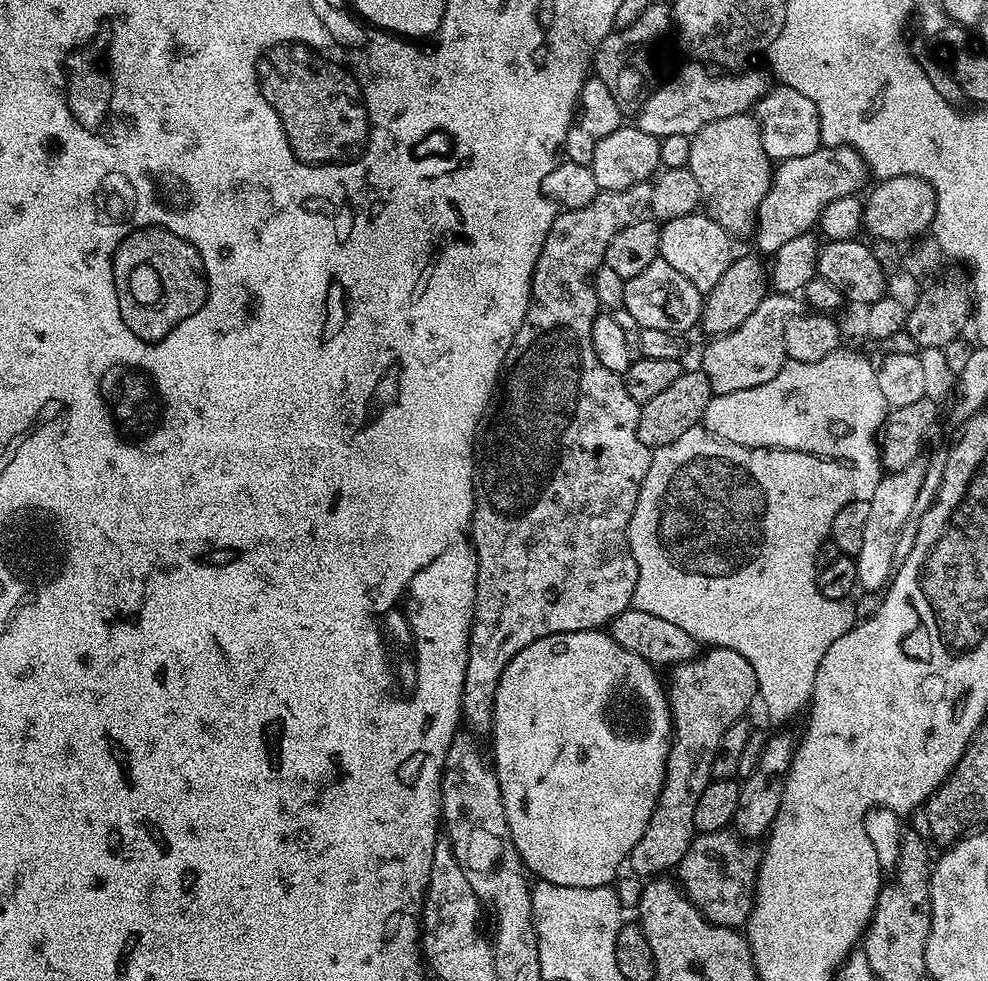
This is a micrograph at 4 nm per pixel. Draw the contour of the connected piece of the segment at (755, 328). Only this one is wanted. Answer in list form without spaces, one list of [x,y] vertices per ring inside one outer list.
[[[773,291],[758,303],[758,308],[737,329],[707,341],[709,344],[700,356],[698,368],[706,374],[706,378],[710,378],[710,386],[715,395],[734,394],[734,390],[750,390],[750,386],[762,386],[762,382],[770,382],[770,378],[774,378],[774,374],[778,374],[778,370],[784,367],[784,322],[797,315],[796,300],[795,295]]]

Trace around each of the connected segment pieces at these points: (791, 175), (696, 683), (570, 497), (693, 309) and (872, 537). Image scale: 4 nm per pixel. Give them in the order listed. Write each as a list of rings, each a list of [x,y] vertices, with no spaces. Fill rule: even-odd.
[[[821,146],[814,154],[802,154],[802,158],[781,160],[775,165],[770,188],[756,211],[754,237],[756,244],[767,254],[773,254],[790,238],[798,238],[803,232],[817,227],[822,210],[834,198],[857,195],[864,184],[866,169],[864,160],[851,148],[826,148]]]
[[[713,648],[701,651],[693,660],[687,660],[675,665],[672,672],[666,676],[666,695],[668,705],[672,709],[672,745],[666,762],[664,785],[660,791],[658,802],[654,806],[654,814],[650,814],[650,822],[646,826],[646,834],[638,838],[638,846],[630,850],[626,864],[633,868],[643,878],[660,878],[671,870],[679,869],[682,858],[690,850],[692,840],[698,835],[694,826],[694,810],[698,807],[698,798],[702,798],[702,790],[714,779],[712,763],[714,754],[718,754],[718,742],[722,742],[722,734],[726,729],[734,726],[734,722],[745,719],[748,707],[752,700],[757,699],[756,675],[754,666],[738,654],[738,650],[729,648]]]
[[[651,183],[630,186],[630,190],[599,191],[593,200],[586,202],[586,206],[557,211],[550,226],[550,234],[546,234],[546,242],[542,242],[542,254],[538,254],[538,262],[534,266],[532,297],[528,303],[526,318],[506,354],[500,378],[496,382],[496,390],[492,393],[492,401],[476,427],[476,505],[472,511],[470,533],[472,547],[476,550],[476,609],[472,615],[472,629],[468,639],[468,661],[460,714],[467,731],[480,738],[487,737],[492,731],[494,694],[498,690],[498,682],[506,666],[517,654],[526,650],[530,642],[538,642],[538,638],[546,638],[559,632],[591,632],[603,629],[611,625],[615,616],[625,612],[632,603],[632,595],[638,582],[638,566],[634,562],[632,547],[628,545],[628,527],[634,514],[634,506],[638,502],[640,487],[650,470],[653,449],[645,446],[638,438],[640,405],[634,402],[634,398],[630,398],[630,394],[626,394],[621,373],[606,370],[606,366],[598,362],[598,354],[594,354],[592,323],[601,311],[601,306],[596,301],[592,280],[600,265],[604,263],[610,238],[618,234],[618,230],[645,219],[649,211],[651,193]]]
[[[657,258],[646,266],[646,270],[634,274],[634,278],[624,281],[623,307],[633,316],[641,328],[650,330],[670,330],[688,334],[700,323],[700,315],[704,309],[705,293],[700,292],[683,274],[678,274],[670,262]]]
[[[917,462],[897,472],[881,475],[878,486],[874,486],[874,498],[867,501],[870,515],[866,522],[862,550],[858,550],[854,558],[858,570],[856,583],[861,589],[879,593],[892,578],[898,564],[894,549],[898,547],[902,526],[906,526],[906,522],[913,519],[914,502],[918,502],[918,490],[922,490],[923,476],[924,464]]]

